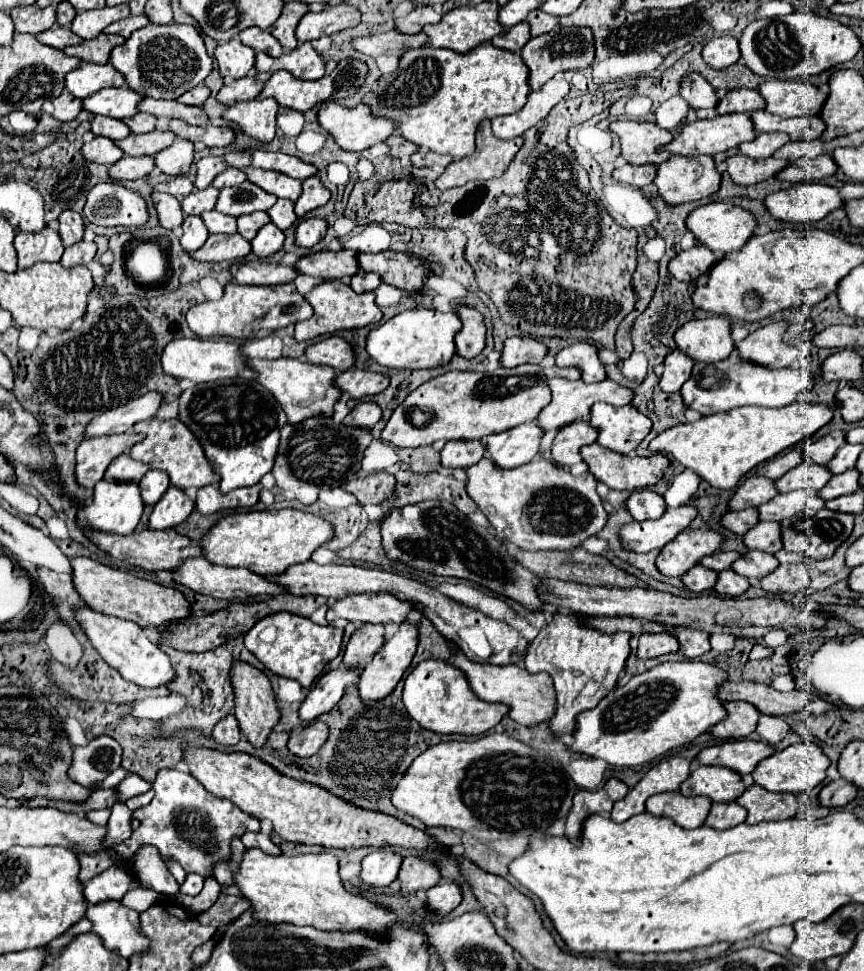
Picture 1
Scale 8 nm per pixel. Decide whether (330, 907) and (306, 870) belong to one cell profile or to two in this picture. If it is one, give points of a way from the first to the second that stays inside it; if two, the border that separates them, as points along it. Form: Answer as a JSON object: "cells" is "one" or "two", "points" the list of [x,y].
{"cells":"one","points":[[321,888]]}

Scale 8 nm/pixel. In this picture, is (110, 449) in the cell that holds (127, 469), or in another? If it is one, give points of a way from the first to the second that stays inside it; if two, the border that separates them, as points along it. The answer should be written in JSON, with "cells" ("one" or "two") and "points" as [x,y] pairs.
{"cells":"two","points":[[104,479],[109,464],[115,458],[128,451]]}

